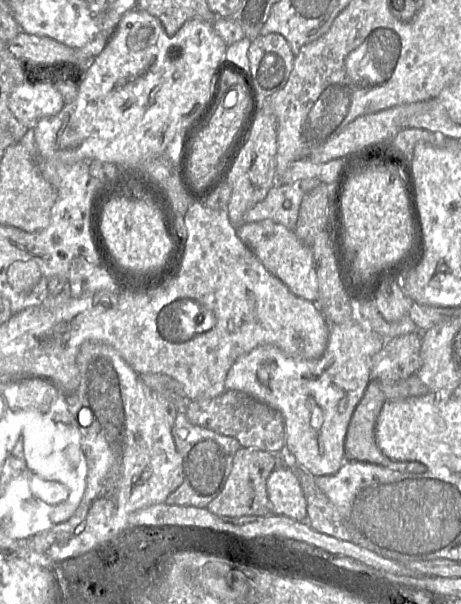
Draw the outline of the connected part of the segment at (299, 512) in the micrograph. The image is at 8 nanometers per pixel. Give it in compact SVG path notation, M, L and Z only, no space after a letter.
M279 465L274 469L266 486L274 514L306 521L307 501L298 478L288 467Z

